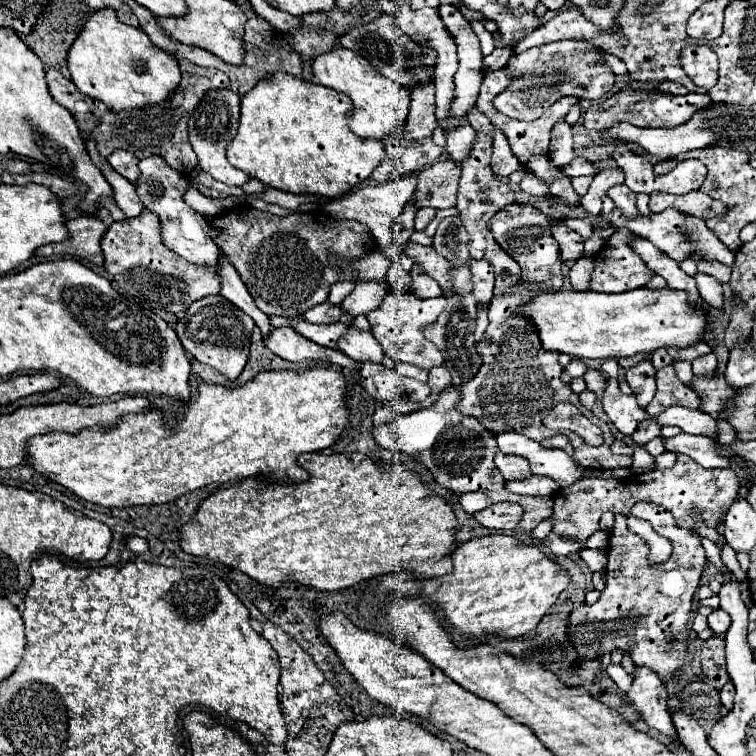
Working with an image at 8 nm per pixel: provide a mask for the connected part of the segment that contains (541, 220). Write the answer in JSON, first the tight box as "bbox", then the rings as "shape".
{"bbox":[489,203,564,291],"shape":[[[513,203],[497,211],[495,217],[489,221],[489,229],[493,237],[505,249],[505,253],[509,253],[521,265],[521,279],[529,283],[545,283],[547,291],[559,291],[564,276],[561,270],[559,245],[557,241],[553,241],[551,225],[553,219],[549,219],[545,213],[541,213],[531,205],[519,205],[519,203]]]}

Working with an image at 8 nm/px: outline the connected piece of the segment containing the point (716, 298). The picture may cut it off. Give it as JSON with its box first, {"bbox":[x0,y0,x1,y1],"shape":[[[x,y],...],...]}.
{"bbox":[695,273,725,309],"shape":[[[697,273],[695,275],[695,281],[697,281],[697,289],[699,289],[699,295],[715,309],[723,309],[725,305],[725,297],[723,297],[723,285],[713,281],[713,277],[705,275],[705,273]]]}

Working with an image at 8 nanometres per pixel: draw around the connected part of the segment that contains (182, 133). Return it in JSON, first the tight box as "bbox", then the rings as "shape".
{"bbox":[47,59,229,173],"shape":[[[179,59],[179,67],[181,67],[181,85],[177,87],[173,97],[167,97],[165,101],[161,101],[161,105],[147,105],[145,109],[129,109],[125,113],[109,113],[105,105],[101,105],[99,101],[93,101],[93,97],[85,97],[79,89],[75,89],[73,81],[65,79],[57,69],[47,71],[47,87],[53,101],[63,105],[67,111],[71,111],[83,135],[95,133],[97,149],[103,157],[111,155],[115,149],[131,151],[139,159],[161,155],[169,167],[189,173],[189,169],[197,165],[197,155],[193,153],[191,143],[189,143],[187,121],[193,109],[197,107],[197,103],[201,101],[203,93],[207,93],[209,89],[229,87],[229,77],[217,69],[205,69],[185,59]]]}

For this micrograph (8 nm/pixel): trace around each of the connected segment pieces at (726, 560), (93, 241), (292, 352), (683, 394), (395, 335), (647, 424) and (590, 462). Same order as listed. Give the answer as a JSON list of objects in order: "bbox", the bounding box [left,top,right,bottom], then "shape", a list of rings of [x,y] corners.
[{"bbox":[721,547,743,575],"shape":[[[725,547],[725,549],[723,549],[721,561],[723,561],[723,565],[725,565],[733,575],[743,575],[741,565],[739,565],[739,561],[737,561],[737,557],[735,557],[735,551],[733,551],[731,547]]]},{"bbox":[37,215,107,265],"shape":[[[79,215],[77,219],[67,221],[69,239],[63,243],[49,243],[37,249],[37,255],[51,257],[51,255],[75,255],[83,257],[95,265],[103,265],[103,253],[99,241],[107,231],[105,223],[93,215]]]},{"bbox":[263,325,359,369],"shape":[[[289,325],[279,327],[279,329],[271,329],[269,337],[265,337],[263,341],[265,341],[265,347],[271,349],[275,355],[279,355],[287,361],[293,361],[293,363],[329,361],[329,363],[335,363],[341,367],[359,369],[359,365],[351,357],[345,357],[341,351],[327,349],[327,347],[321,347],[321,345],[305,339]]]},{"bbox":[647,365,701,415],"shape":[[[673,365],[657,371],[657,393],[653,401],[647,405],[647,413],[657,415],[671,405],[683,405],[689,409],[699,409],[701,405],[699,395],[677,379]]]},{"bbox":[367,293,447,369],"shape":[[[387,293],[383,303],[371,311],[367,315],[369,323],[371,323],[371,331],[375,335],[375,339],[379,341],[379,345],[383,347],[383,351],[393,359],[393,361],[403,361],[403,363],[413,363],[419,365],[423,369],[433,369],[437,365],[443,363],[443,355],[441,351],[423,337],[423,325],[433,323],[439,313],[445,309],[447,299],[445,297],[435,297],[435,299],[419,299],[413,293],[405,293],[405,295],[393,295]]]},{"bbox":[633,417,661,445],"shape":[[[647,417],[645,421],[641,421],[641,425],[637,427],[637,433],[633,433],[633,441],[637,445],[647,445],[651,439],[661,435],[661,427],[657,425],[657,421],[653,421],[653,417]]]},{"bbox":[567,424,633,469],"shape":[[[608,424],[600,425],[603,433],[604,443],[601,447],[591,447],[575,433],[568,432],[567,437],[573,449],[575,449],[575,459],[587,467],[587,469],[619,469],[619,467],[631,467],[633,459],[627,455],[615,455],[611,453],[611,443],[614,437],[609,429]]]}]

